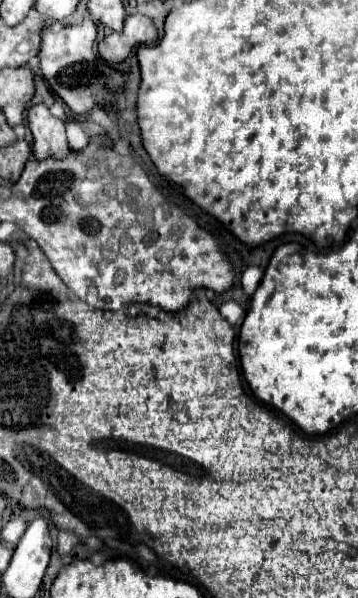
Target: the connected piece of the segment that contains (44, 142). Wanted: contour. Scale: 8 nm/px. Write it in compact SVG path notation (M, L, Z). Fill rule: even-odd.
M45 105L29 109L29 129L33 133L33 155L41 159L63 159L71 153L65 137L65 123L51 115Z

